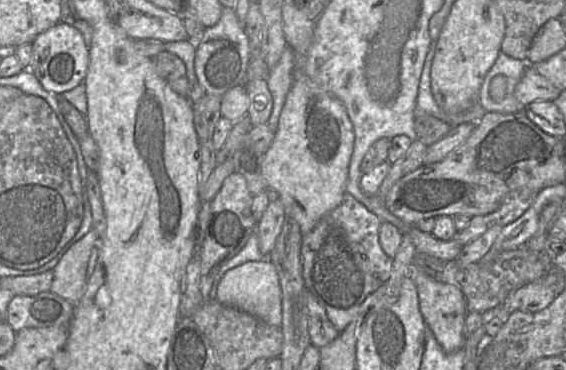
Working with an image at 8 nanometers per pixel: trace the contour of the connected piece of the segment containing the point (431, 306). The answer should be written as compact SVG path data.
M414 262L409 276L414 281L418 296L419 308L424 322L441 345L445 352L453 352L464 348L466 342L465 321L467 316L467 302L462 291L451 284L435 280L422 270L418 269Z

